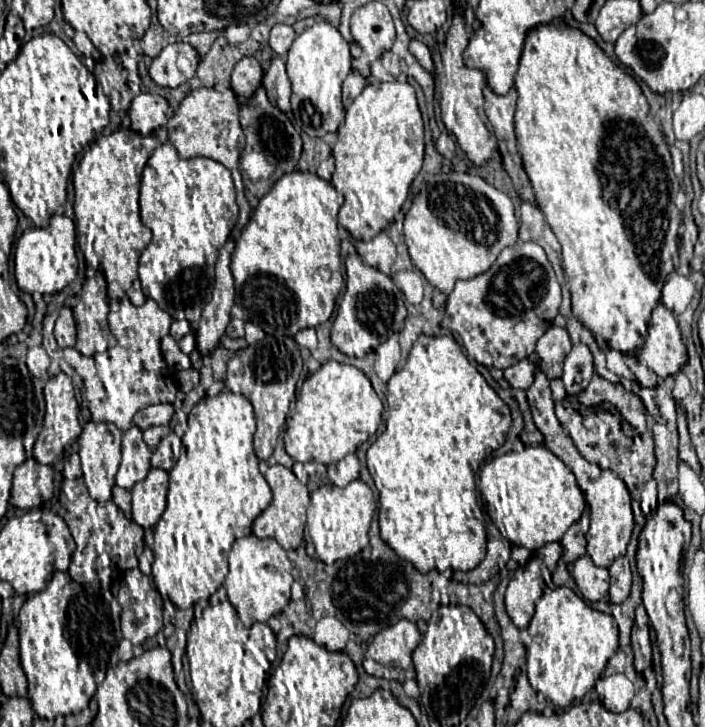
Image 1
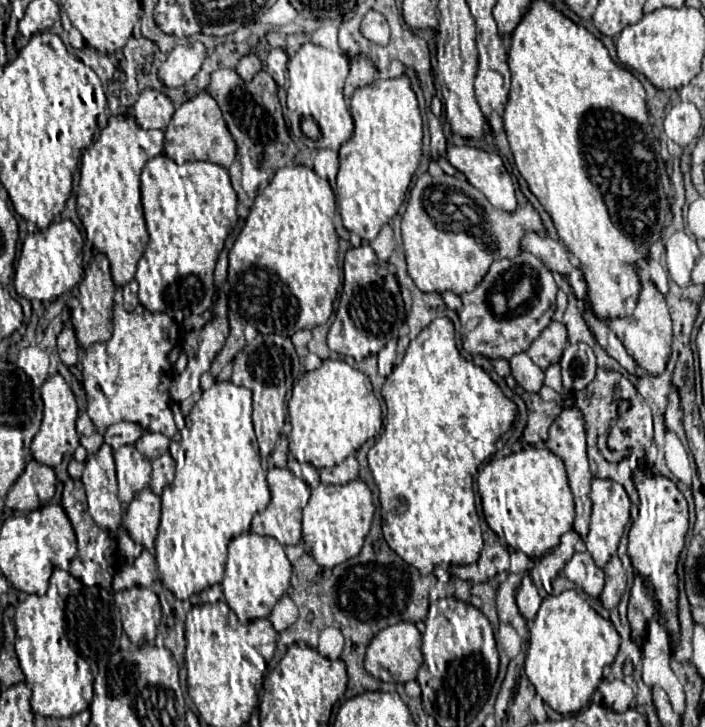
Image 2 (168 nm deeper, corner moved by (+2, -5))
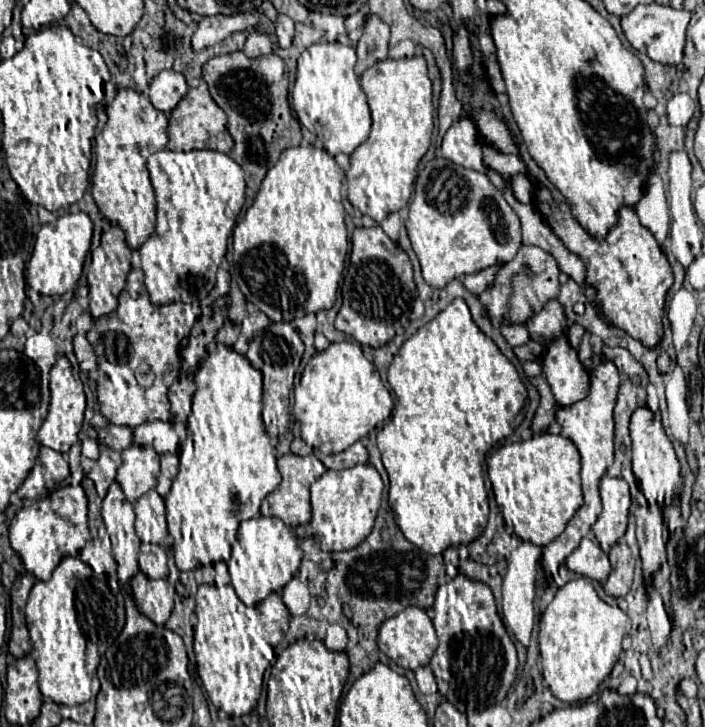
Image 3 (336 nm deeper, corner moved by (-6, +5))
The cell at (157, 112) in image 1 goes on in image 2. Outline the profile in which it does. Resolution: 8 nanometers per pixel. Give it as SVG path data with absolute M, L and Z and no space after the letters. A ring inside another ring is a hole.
M145 88L133 106L133 116L143 128L163 130L167 126L165 124L165 108L167 108L167 122L169 122L175 112L171 100L163 92L157 92L153 88Z

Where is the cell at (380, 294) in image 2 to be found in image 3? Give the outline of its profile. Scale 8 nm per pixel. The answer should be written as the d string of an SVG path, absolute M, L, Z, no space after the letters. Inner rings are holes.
M381 226L355 228L351 242L351 264L343 282L343 306L337 314L335 328L357 340L361 346L381 348L393 340L399 328L409 326L417 294L413 268L407 254L399 246L393 246Z

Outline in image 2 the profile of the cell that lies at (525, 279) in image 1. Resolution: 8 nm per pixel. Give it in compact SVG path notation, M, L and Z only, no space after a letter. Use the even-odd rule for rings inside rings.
M521 252L517 258L493 262L483 282L473 292L461 296L463 306L459 310L459 320L461 334L465 338L465 350L471 354L483 354L491 360L509 360L513 354L525 352L551 322L555 312L555 294L557 284L553 274L537 256Z

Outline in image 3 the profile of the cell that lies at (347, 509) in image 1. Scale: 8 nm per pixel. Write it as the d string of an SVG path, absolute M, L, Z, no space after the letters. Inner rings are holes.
M359 464L347 470L325 470L311 486L311 532L319 538L323 552L351 550L371 534L383 494L383 480L371 464Z

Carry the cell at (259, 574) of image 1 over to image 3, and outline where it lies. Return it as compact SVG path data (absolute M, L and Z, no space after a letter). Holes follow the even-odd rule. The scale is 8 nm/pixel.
M251 518L241 522L237 530L237 540L233 544L231 558L227 562L231 584L237 596L247 604L255 606L263 602L269 594L283 590L283 586L297 574L301 564L301 548L293 528L289 528L279 518Z

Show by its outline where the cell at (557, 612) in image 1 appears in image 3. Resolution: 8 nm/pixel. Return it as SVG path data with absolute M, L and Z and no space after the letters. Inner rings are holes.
M575 578L565 586L561 586L539 622L541 672L549 690L563 702L581 702L597 696L599 684L611 674L611 668L615 666L621 654L621 642L625 634L629 634L629 630L631 630L631 622L627 614L619 606L611 606L603 602L587 578Z

